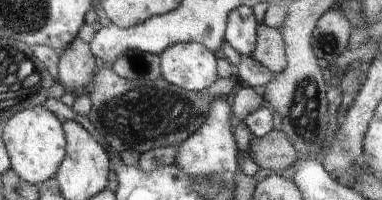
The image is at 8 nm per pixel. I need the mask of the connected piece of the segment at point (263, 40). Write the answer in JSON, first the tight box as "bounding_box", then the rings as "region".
{"bounding_box":[252,23,285,73],"region":[[[265,23],[257,25],[255,50],[252,58],[259,64],[265,65],[271,72],[280,73],[285,70],[285,52],[283,39],[278,28],[267,26]]]}

